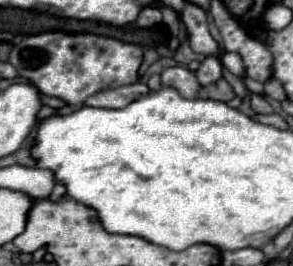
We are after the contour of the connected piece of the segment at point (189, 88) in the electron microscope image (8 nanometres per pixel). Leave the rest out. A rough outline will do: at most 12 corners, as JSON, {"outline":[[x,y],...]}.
{"outline":[[185,67],[161,73],[163,87],[177,89],[185,99],[199,97],[199,81]]}

